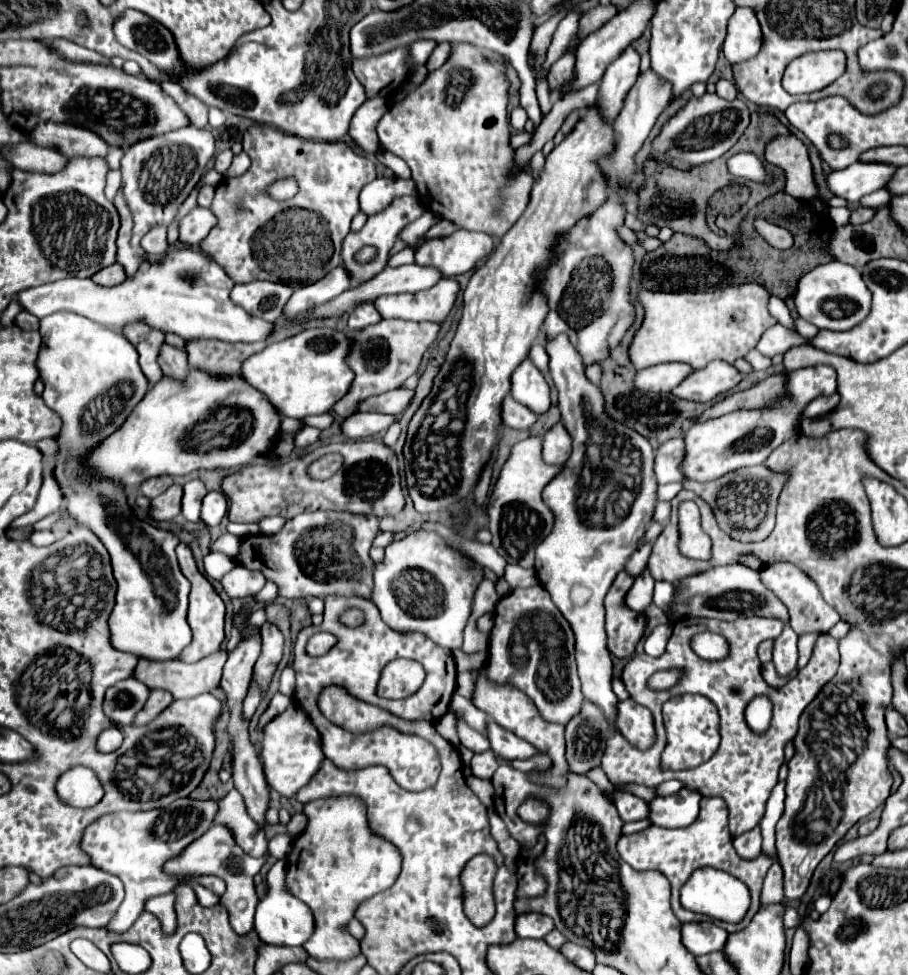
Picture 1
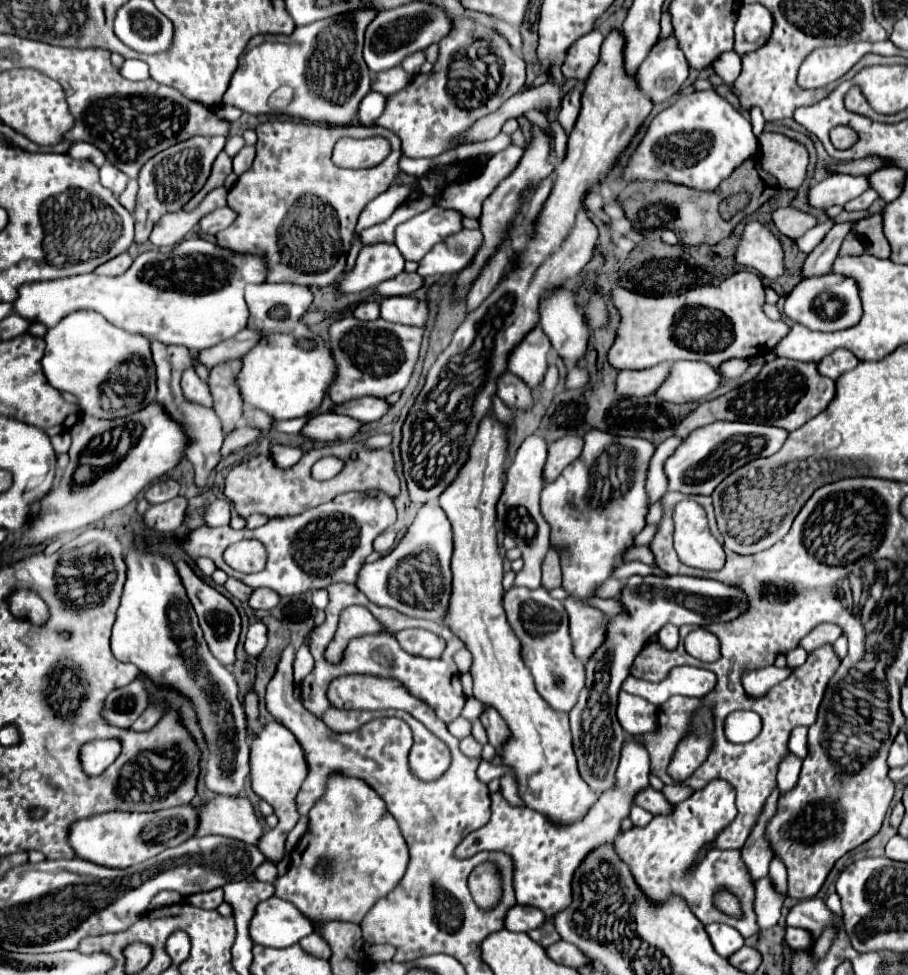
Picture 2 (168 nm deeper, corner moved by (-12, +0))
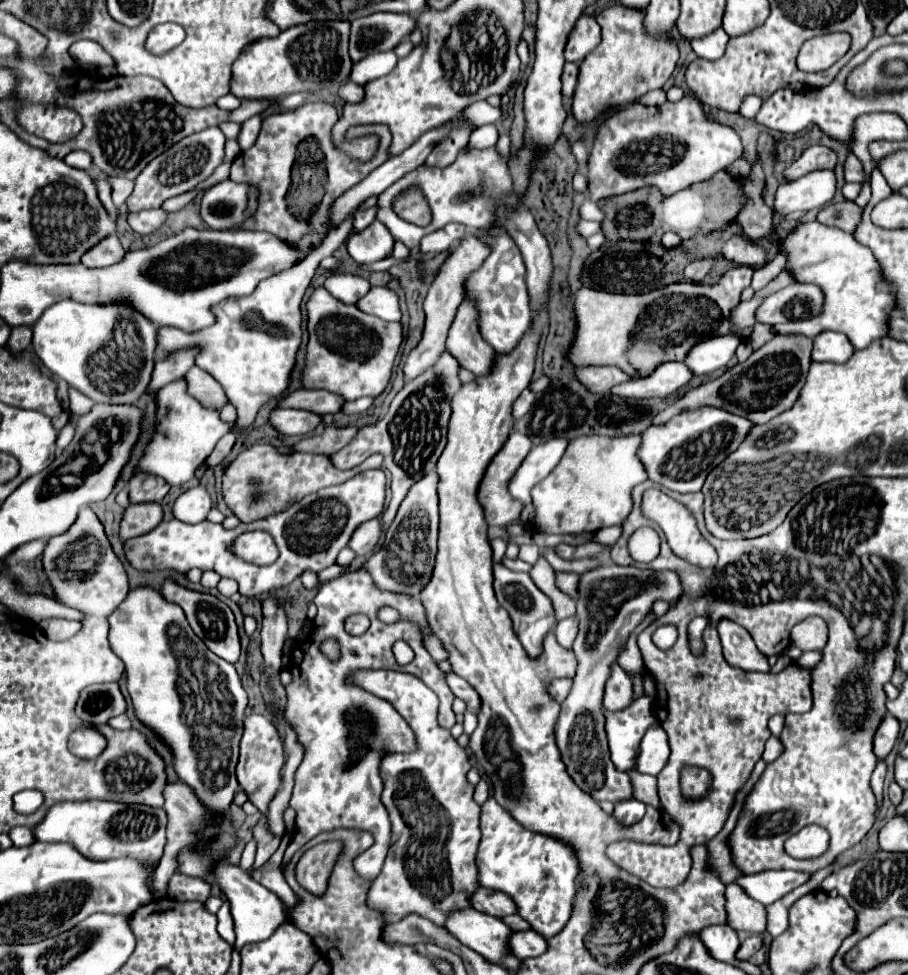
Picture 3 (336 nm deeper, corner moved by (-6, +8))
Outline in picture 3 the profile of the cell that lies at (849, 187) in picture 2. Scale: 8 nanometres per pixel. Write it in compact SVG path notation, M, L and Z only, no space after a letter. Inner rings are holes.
M820 170L806 174L794 182L782 184L776 192L774 212L776 214L792 214L792 212L808 212L812 208L822 208L832 202L836 192L836 174L834 170Z

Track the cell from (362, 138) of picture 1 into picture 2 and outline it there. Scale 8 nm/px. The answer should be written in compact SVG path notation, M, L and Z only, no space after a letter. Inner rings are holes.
M378 92L366 94L366 98L362 98L362 102L358 106L360 124L374 126L374 120L378 118L378 114L382 114L384 108L386 108L386 96L384 94L378 94Z

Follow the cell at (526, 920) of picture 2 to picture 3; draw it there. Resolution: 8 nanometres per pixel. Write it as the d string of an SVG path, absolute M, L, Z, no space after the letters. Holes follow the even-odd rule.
M480 888L472 896L472 908L498 918L516 914L516 902L512 902L512 898L508 898L506 894L500 894L498 890L488 890L488 888Z

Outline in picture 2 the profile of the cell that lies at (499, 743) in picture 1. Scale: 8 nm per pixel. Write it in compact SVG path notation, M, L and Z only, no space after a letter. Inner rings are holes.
M484 706L484 712L480 714L480 722L488 732L488 742L494 748L498 748L500 742L506 742L506 722L502 722L502 716L492 706Z

